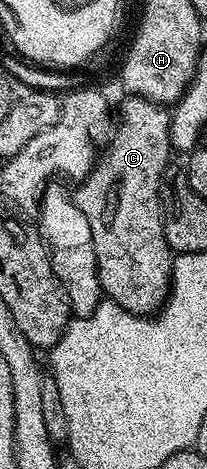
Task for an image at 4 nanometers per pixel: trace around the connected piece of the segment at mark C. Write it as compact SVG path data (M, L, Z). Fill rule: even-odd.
M142 97L124 100L117 130L89 176L76 186L75 200L91 223L102 294L127 311L152 315L168 301L173 280L175 254L165 238L161 203L163 178L171 165L171 113L166 106Z

